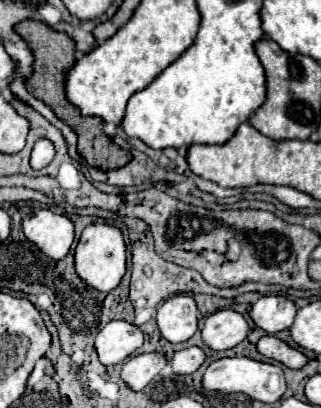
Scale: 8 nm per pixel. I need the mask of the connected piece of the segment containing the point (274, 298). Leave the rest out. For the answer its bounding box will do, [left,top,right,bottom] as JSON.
[251,295,297,333]

